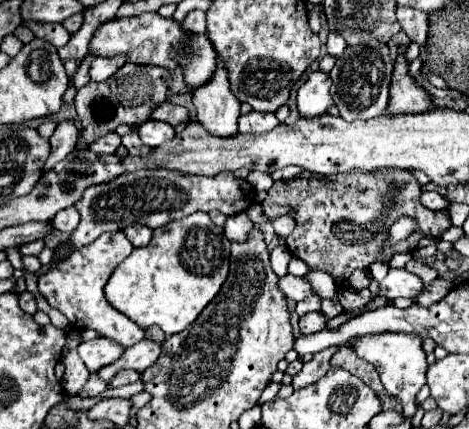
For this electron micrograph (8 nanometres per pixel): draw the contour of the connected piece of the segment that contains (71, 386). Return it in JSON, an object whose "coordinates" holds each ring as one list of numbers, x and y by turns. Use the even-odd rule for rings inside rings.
{"coordinates":[[69,337,67,345,65,345,65,351,63,351,63,363,67,367,65,375,63,375,63,387,69,395,77,395,81,391,81,387,87,383,87,377,89,377,87,367,77,357,77,342,79,344,78,337]]}

